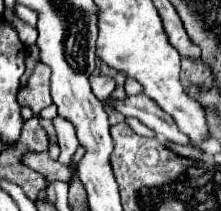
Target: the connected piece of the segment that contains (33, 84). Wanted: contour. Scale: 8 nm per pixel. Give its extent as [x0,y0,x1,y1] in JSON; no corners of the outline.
[19,62,51,114]

